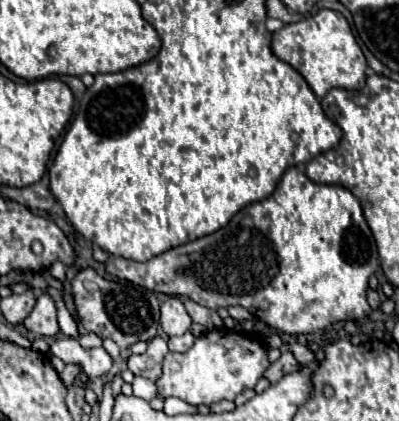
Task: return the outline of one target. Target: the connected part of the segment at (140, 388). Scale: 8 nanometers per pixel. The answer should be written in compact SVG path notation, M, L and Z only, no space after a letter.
M136 376L131 385L135 397L141 397L141 399L149 401L149 399L153 399L153 397L157 396L155 383L146 378Z

